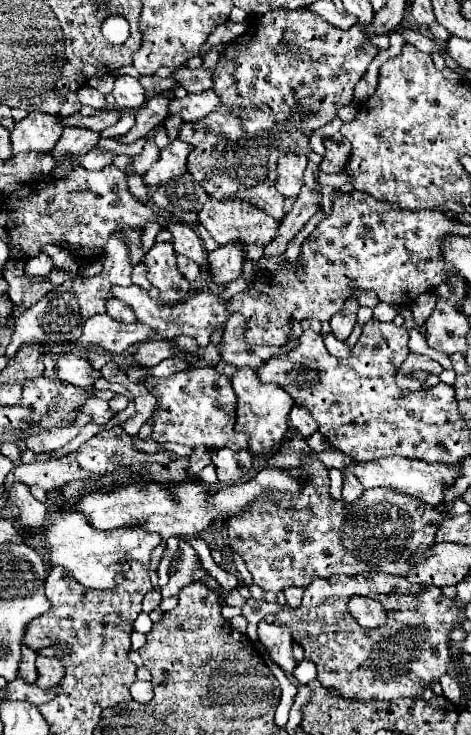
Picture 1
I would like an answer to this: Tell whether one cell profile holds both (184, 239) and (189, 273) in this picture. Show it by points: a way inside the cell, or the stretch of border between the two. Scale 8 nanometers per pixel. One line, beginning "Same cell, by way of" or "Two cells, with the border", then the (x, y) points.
Two cells, with the border (177, 254), (186, 257)

